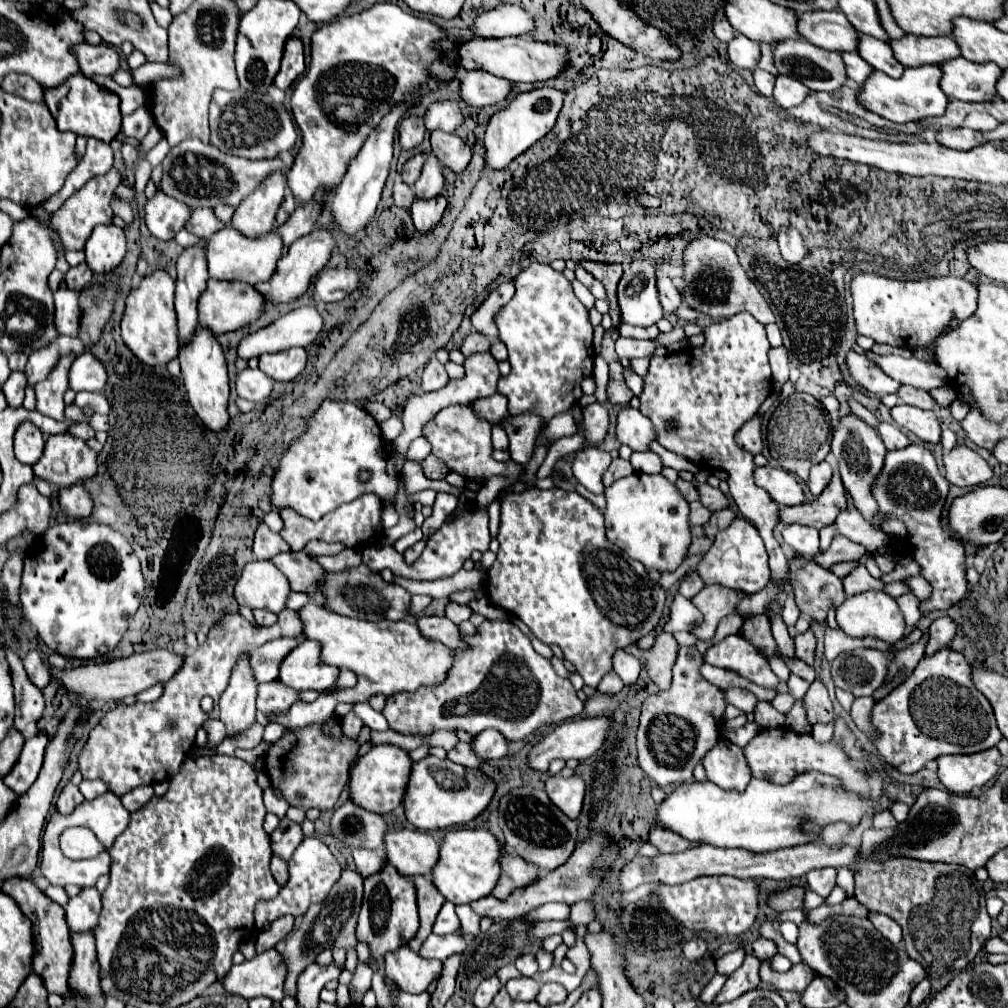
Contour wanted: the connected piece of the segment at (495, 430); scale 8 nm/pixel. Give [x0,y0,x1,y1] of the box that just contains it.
[492,426,508,450]

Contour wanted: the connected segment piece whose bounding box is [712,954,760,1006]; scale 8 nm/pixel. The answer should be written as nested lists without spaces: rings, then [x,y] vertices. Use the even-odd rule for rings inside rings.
[[[746,956],[744,964],[732,972],[726,980],[726,984],[722,986],[722,990],[716,994],[716,998],[712,1000],[714,1006],[720,1006],[724,1002],[732,1002],[738,996],[742,996],[744,992],[758,988],[760,984],[760,976],[758,976],[758,968],[760,968],[760,960],[756,956]]]

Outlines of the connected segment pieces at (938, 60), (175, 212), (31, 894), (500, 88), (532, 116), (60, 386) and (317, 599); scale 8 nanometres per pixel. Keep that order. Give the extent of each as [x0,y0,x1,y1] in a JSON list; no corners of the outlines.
[[888,34,960,66],[144,192,188,240],[2,878,74,996],[460,68,512,108],[484,88,564,170],[36,354,74,420],[270,552,326,606]]

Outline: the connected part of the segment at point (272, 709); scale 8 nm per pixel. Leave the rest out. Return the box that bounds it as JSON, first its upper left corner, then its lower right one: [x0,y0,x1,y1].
[256,682,300,716]

